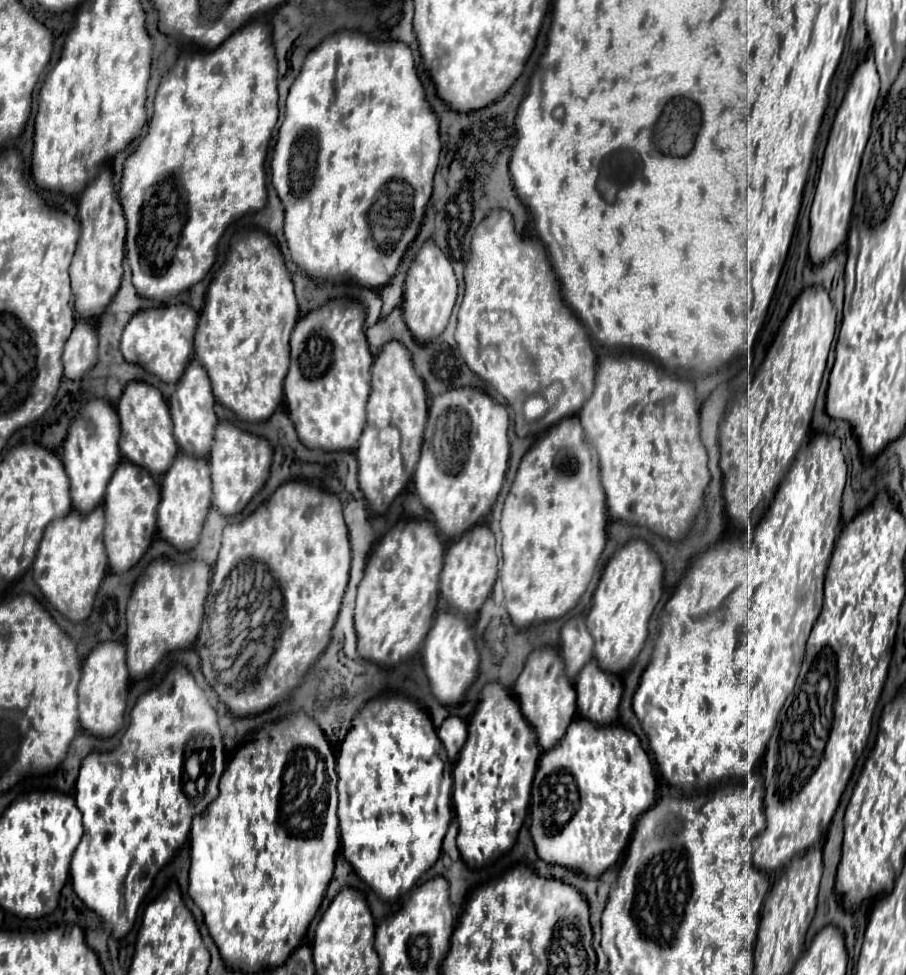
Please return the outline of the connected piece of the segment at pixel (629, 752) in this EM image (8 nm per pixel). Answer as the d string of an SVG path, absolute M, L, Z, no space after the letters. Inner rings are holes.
M577 717L573 725L569 725L569 733L565 733L561 739L561 745L557 745L553 753L541 755L533 779L531 835L539 857L547 863L579 869L587 877L599 877L603 871L613 867L625 851L637 817L655 803L655 789L657 783L653 765L643 751L639 737L631 729L617 723L605 725L605 729L597 729L597 725L589 725L589 721L581 721L581 717Z

